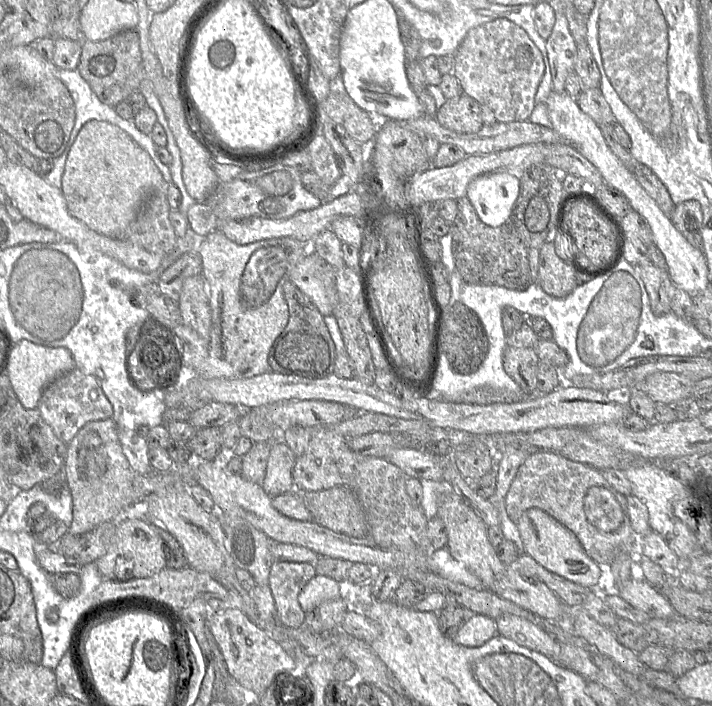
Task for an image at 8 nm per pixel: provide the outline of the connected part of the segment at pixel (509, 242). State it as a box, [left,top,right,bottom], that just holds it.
[452,200,532,291]

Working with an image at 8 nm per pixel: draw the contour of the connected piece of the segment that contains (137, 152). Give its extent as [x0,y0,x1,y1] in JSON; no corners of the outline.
[61,120,168,238]

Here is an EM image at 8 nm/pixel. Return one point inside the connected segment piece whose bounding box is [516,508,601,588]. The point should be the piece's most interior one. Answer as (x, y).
(555, 547)

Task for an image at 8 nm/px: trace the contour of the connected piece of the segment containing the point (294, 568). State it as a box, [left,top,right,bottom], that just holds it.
[269,561,315,628]

